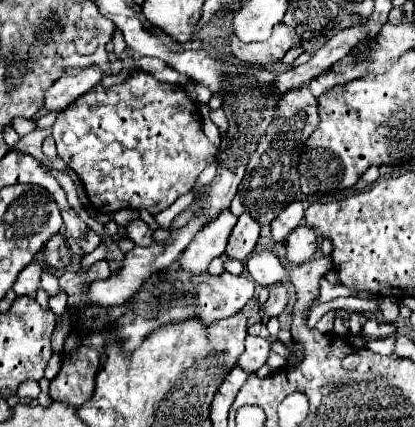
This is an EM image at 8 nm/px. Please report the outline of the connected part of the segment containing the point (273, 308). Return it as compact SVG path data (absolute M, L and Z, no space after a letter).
M277 284L277 286L271 286L271 292L269 292L269 300L265 304L265 310L269 316L279 316L285 306L289 302L289 290L285 284Z

